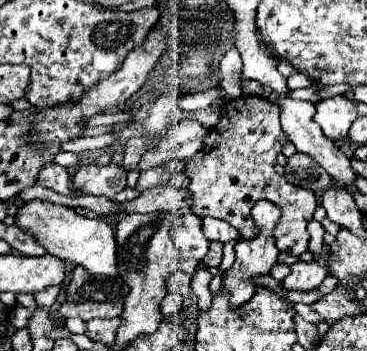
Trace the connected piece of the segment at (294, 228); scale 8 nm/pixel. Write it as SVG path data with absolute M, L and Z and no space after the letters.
M241 96L233 102L225 102L219 122L203 138L203 148L193 158L185 160L185 176L189 178L187 188L193 194L193 214L199 218L211 216L225 220L243 240L251 240L257 236L251 210L257 200L269 200L281 208L281 218L273 230L279 250L291 256L307 252L307 224L317 208L317 198L313 192L289 184L275 172L277 154L287 140L279 124L279 106L273 102L261 96Z

